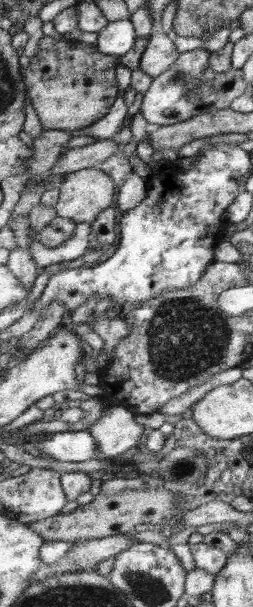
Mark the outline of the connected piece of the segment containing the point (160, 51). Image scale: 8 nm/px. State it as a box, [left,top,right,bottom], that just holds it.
[140,33,181,79]

